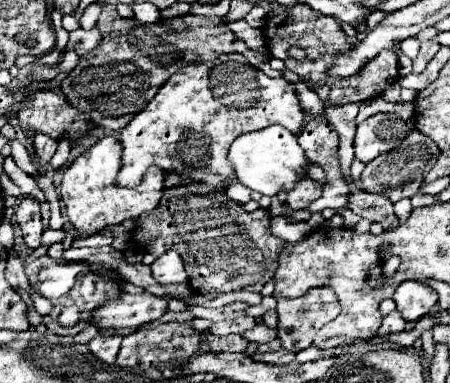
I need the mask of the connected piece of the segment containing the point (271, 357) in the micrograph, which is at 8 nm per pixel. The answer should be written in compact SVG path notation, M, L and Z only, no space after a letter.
M277 350L277 352L269 352L269 354L255 352L253 358L265 362L265 364L287 364L287 362L291 362L295 358L295 354L293 352L287 352L287 350Z

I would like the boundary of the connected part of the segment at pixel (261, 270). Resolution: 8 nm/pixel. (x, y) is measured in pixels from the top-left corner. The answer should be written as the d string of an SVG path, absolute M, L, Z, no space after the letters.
M195 184L167 188L161 206L135 220L135 248L153 256L161 256L167 250L179 252L191 288L209 300L237 290L261 292L273 278L279 252L285 246L269 230L269 212L255 210L247 214L237 202L221 202L221 192L199 194L197 190L199 186Z

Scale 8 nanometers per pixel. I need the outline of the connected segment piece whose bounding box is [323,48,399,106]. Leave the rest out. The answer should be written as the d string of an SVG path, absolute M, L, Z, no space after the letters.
M393 48L377 54L377 58L365 64L361 74L353 78L323 78L323 84L331 86L329 102L343 106L349 102L363 102L379 96L389 84L399 78L398 56Z

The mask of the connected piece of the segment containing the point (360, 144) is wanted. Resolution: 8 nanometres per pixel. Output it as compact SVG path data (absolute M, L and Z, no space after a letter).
M395 112L373 114L357 126L353 142L355 158L365 164L371 162L379 154L393 150L393 146L397 146L397 142L401 142L409 130L411 128L405 124L405 120L401 120Z

